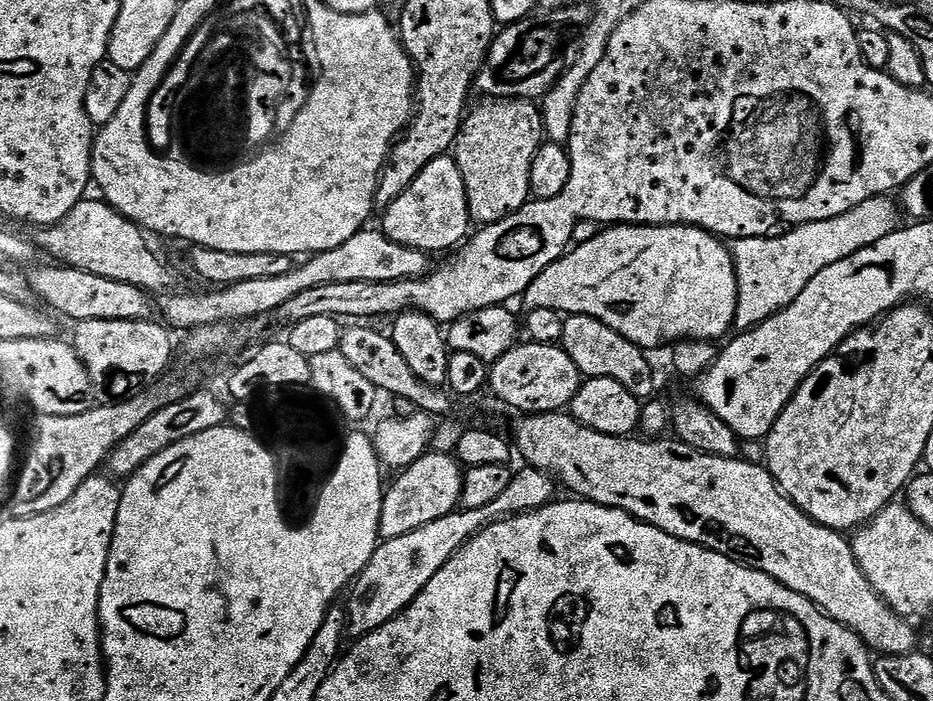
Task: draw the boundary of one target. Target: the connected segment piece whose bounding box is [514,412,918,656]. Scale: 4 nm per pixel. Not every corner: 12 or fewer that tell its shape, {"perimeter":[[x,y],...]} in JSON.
{"perimeter":[[524,414],[529,468],[917,651],[763,463]]}

